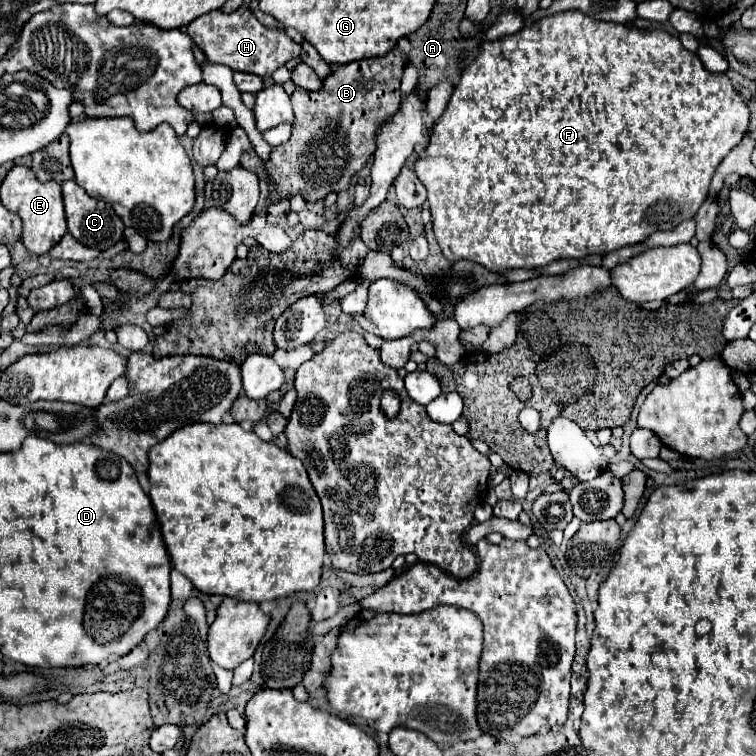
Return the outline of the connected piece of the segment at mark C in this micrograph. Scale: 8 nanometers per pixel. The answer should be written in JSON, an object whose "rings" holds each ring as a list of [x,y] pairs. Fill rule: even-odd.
{"rings":[[[65,181],[63,185],[63,201],[65,201],[65,214],[67,219],[67,227],[69,233],[83,243],[85,247],[93,247],[93,249],[109,249],[113,247],[117,241],[123,239],[123,221],[115,215],[113,207],[105,201],[93,199],[89,197],[83,187],[79,187],[75,181]]]}

